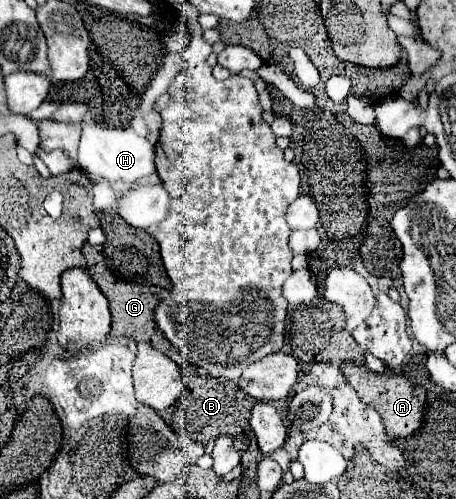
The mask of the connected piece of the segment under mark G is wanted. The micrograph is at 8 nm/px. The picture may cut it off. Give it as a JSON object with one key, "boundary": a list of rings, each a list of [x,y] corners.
{"boundary":[[[89,243],[83,245],[83,257],[87,261],[87,271],[89,275],[93,277],[93,281],[97,283],[97,287],[101,289],[101,293],[107,297],[109,301],[109,307],[111,307],[111,317],[113,317],[113,323],[111,323],[111,335],[113,337],[131,337],[135,341],[145,341],[149,343],[151,347],[157,349],[157,333],[159,333],[159,349],[165,349],[165,355],[171,357],[173,361],[177,361],[181,367],[187,365],[183,361],[183,355],[181,351],[177,351],[177,347],[173,347],[173,343],[169,343],[169,339],[165,339],[161,335],[161,329],[157,327],[155,323],[155,307],[159,305],[161,301],[161,287],[155,287],[155,285],[141,285],[141,283],[131,283],[131,281],[123,281],[123,279],[117,279],[107,267],[105,267],[105,261],[103,261],[103,255],[101,255],[101,249],[99,247],[91,247]]]}

